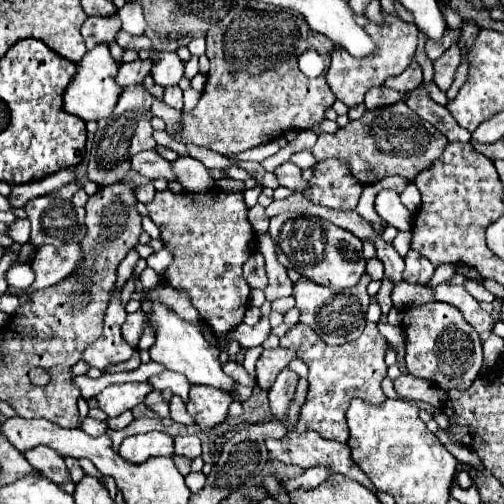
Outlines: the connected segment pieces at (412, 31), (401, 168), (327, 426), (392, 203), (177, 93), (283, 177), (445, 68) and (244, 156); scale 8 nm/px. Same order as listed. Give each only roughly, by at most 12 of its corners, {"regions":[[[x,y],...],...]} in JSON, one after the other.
{"regions":[[[387,15],[365,29],[377,55],[355,59],[335,47],[329,87],[347,107],[401,73],[417,29]],[[405,101],[319,135],[317,163],[361,185],[415,181],[447,137]],[[377,323],[327,345],[309,325],[281,337],[309,367],[295,429],[347,441],[347,401],[383,403]],[[381,191],[375,211],[399,231],[411,231],[413,215],[399,193]],[[167,87],[163,101],[173,109],[183,109],[183,91]],[[291,161],[279,165],[275,175],[279,185],[303,193],[309,181]],[[453,43],[437,61],[435,85],[441,91],[451,87],[459,45]],[[271,141],[228,158],[260,163],[276,154],[279,145]]]}

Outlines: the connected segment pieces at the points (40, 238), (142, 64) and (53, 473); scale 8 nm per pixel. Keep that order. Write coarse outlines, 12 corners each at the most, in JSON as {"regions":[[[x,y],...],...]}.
{"regions":[[[37,197],[25,205],[31,245],[83,241],[85,209]],[[137,59],[119,67],[121,89],[141,85],[153,63]],[[35,447],[25,459],[59,485],[71,481],[63,457],[51,447]]]}

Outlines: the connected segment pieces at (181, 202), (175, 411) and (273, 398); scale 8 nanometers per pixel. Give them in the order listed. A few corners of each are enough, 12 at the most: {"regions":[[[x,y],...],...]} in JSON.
{"regions":[[[157,191],[165,277],[225,339],[249,307],[243,193]],[[171,397],[171,419],[193,425],[195,419],[185,411],[179,397]],[[281,369],[269,389],[271,413],[281,419],[287,413],[299,375]]]}

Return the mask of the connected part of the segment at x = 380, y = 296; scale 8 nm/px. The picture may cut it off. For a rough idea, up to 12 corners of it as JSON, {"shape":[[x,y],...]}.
{"shape":[[389,279],[382,280],[376,295],[382,318],[387,318],[393,307],[390,296],[394,285]]}

